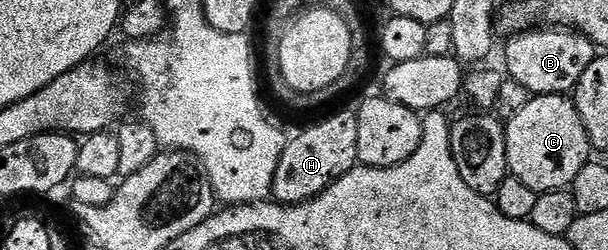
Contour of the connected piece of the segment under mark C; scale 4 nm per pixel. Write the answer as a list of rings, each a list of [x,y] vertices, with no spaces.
[[[538,95],[526,100],[526,103],[505,123],[509,175],[523,181],[523,185],[531,185],[531,189],[538,193],[572,188],[575,177],[579,177],[579,169],[591,162],[587,129],[579,117],[579,109],[569,95]]]

